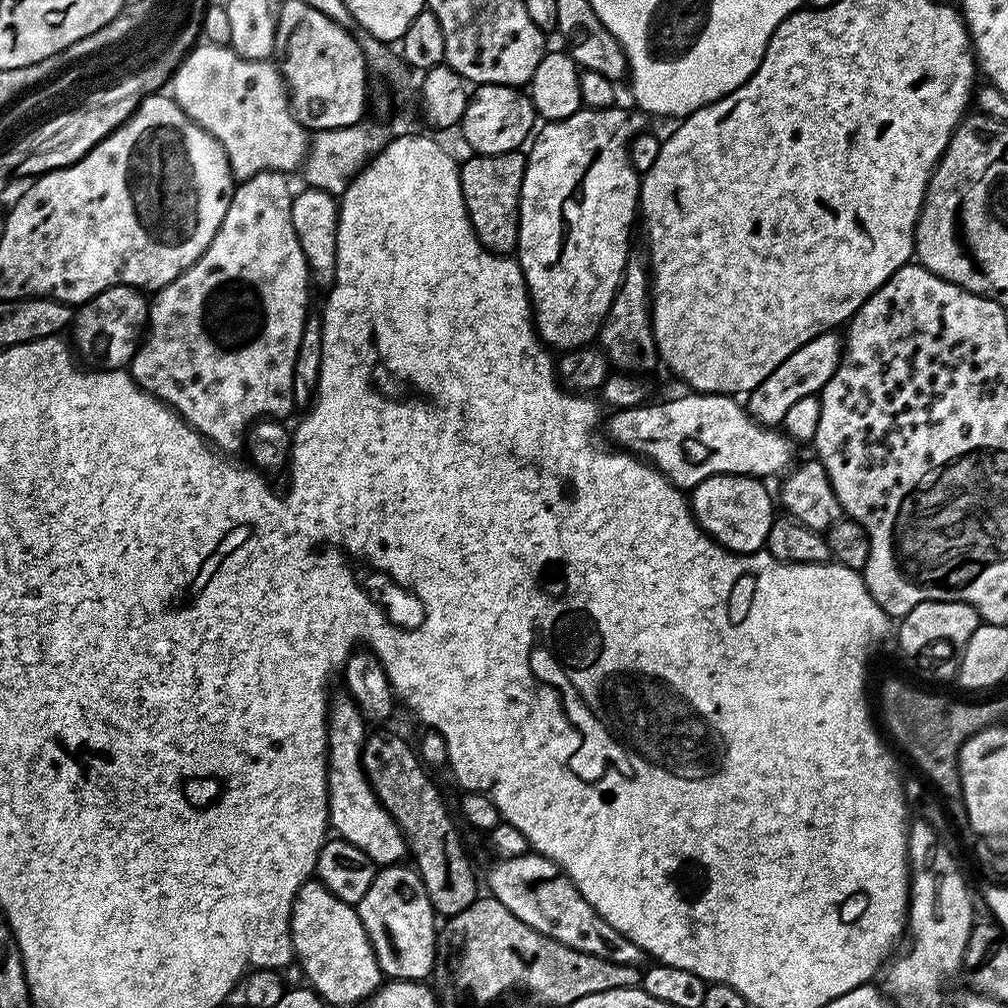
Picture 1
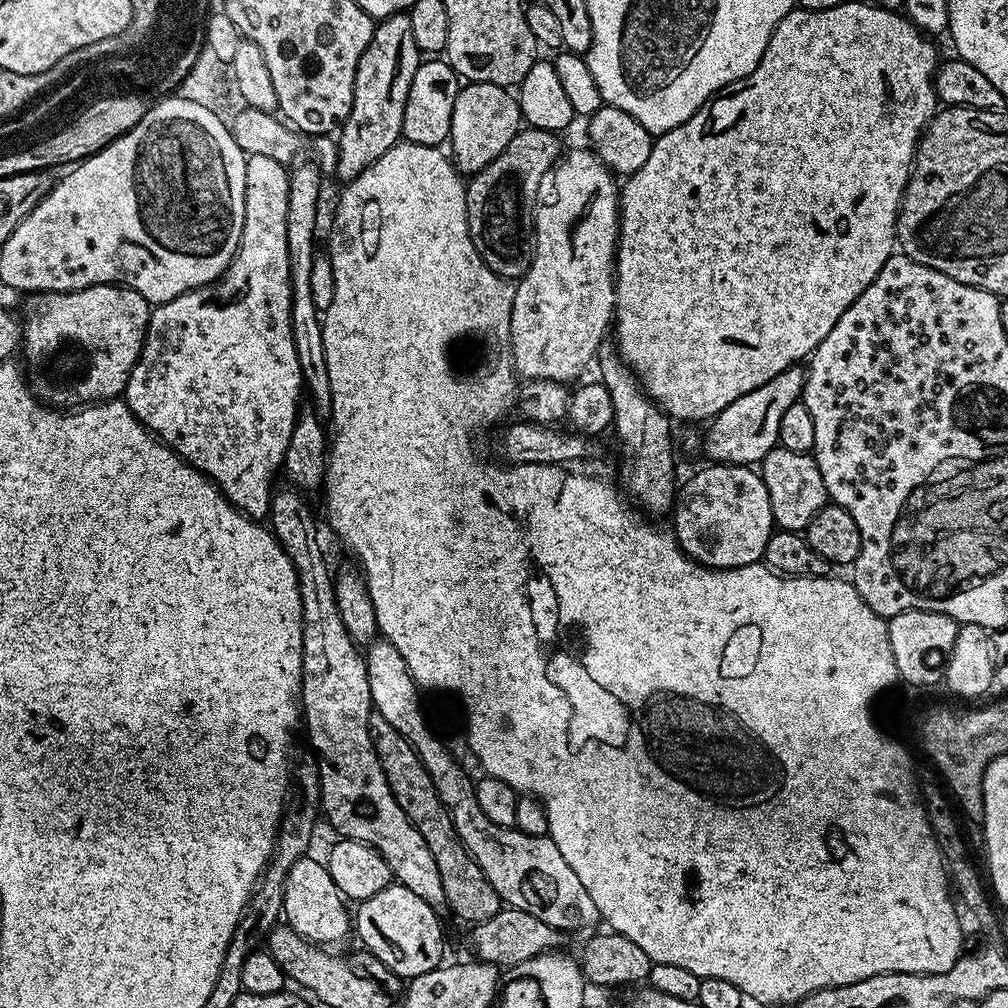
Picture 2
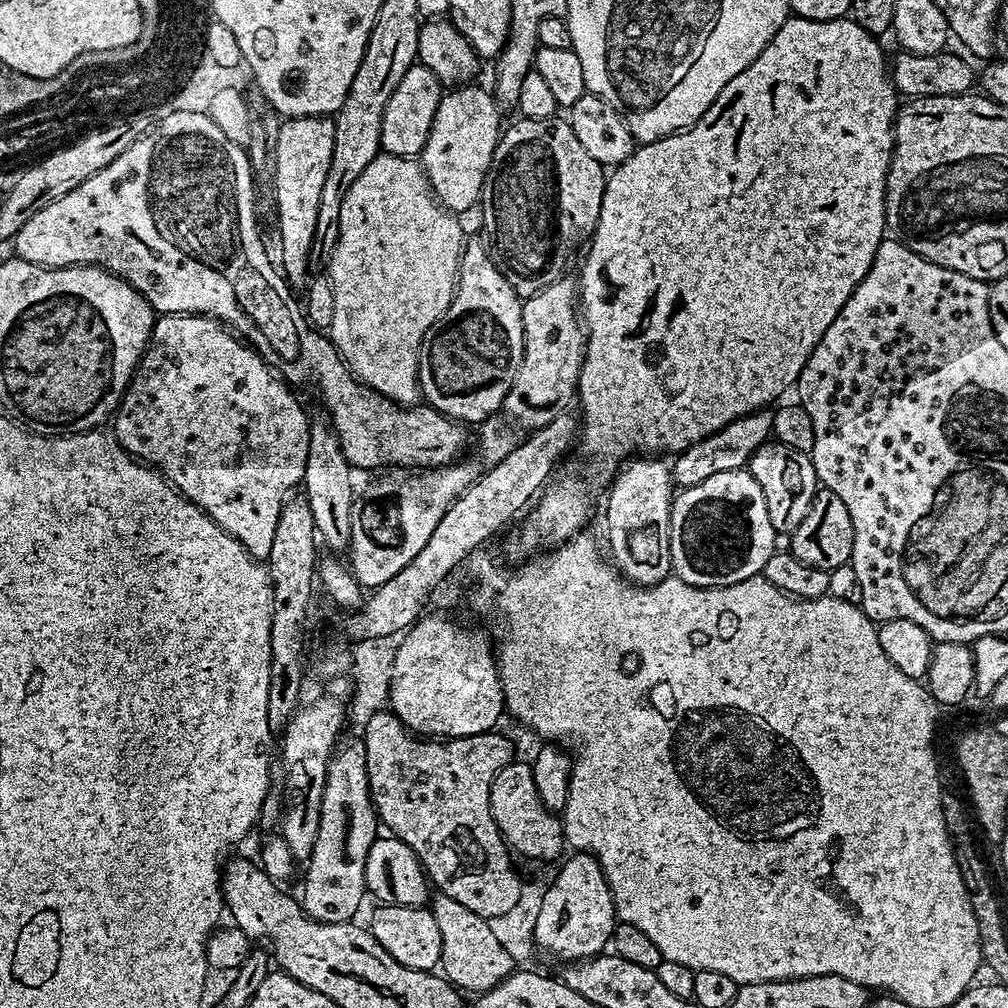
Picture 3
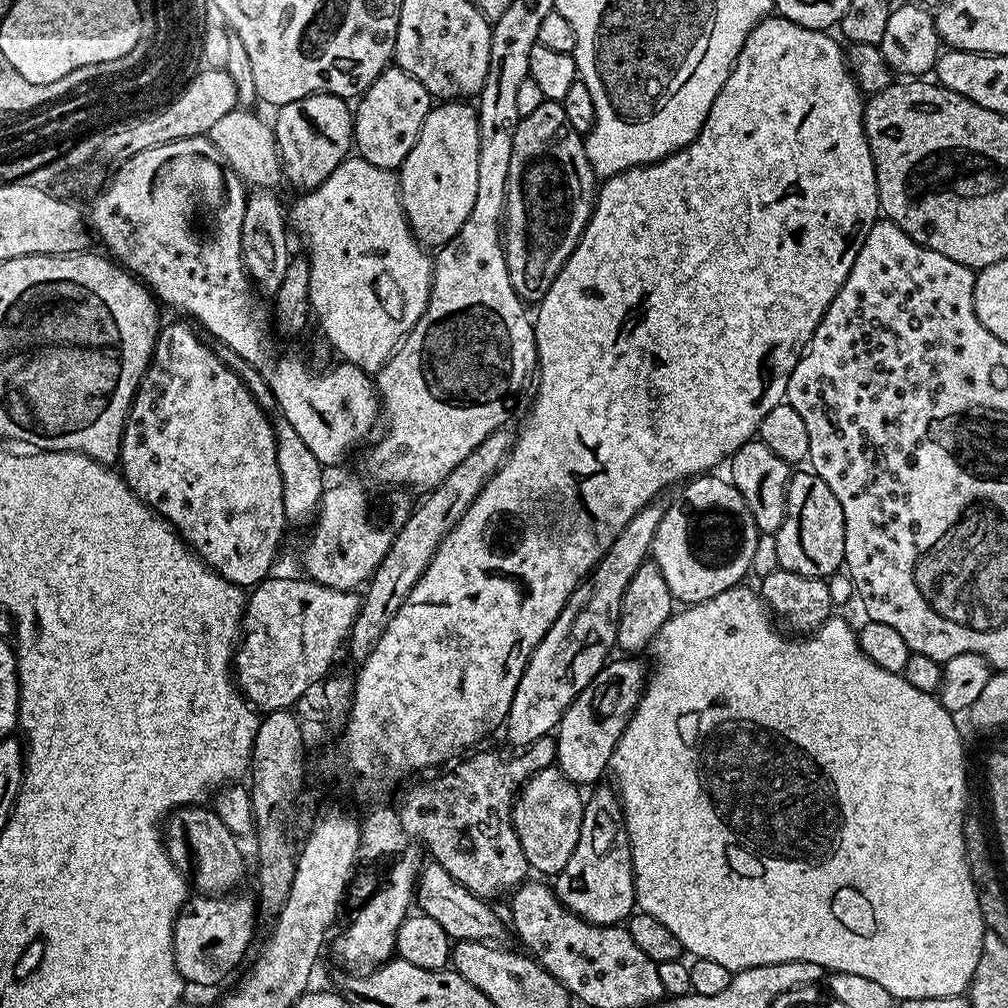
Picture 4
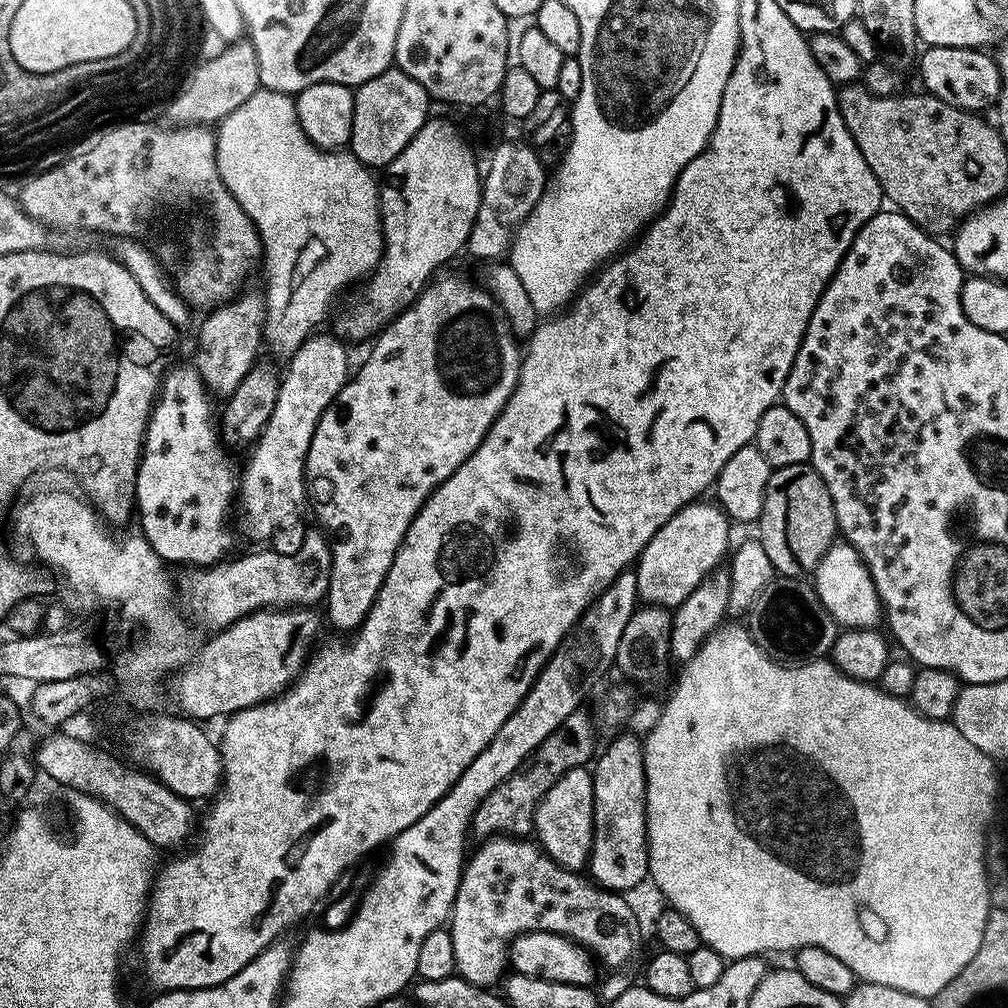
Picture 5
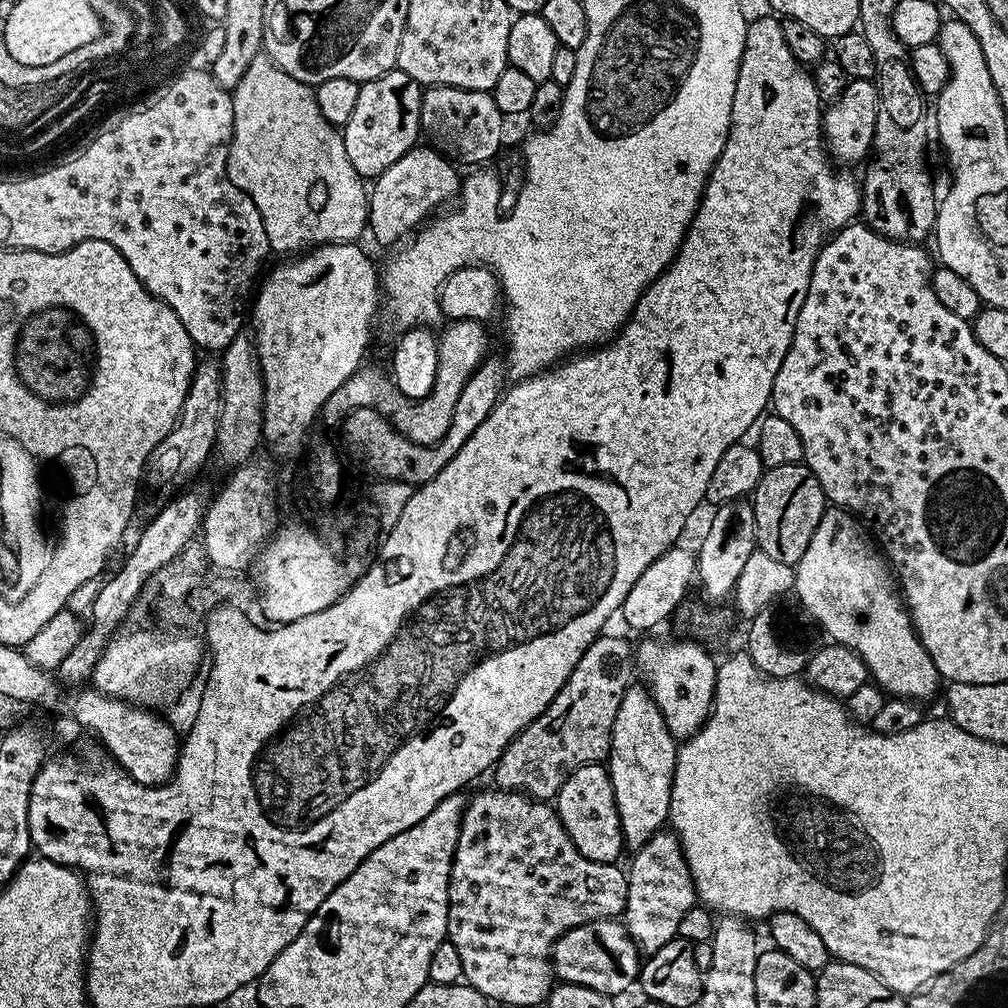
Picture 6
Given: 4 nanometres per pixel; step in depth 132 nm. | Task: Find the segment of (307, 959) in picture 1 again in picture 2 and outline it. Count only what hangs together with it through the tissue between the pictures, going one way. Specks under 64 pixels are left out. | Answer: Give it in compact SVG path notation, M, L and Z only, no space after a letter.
M307 854L292 864L284 884L282 916L287 927L292 928L304 940L321 946L336 946L332 944L340 943L348 932L351 933L352 918L346 910L347 903L344 897L330 877L327 865L321 859L318 861L312 857Z

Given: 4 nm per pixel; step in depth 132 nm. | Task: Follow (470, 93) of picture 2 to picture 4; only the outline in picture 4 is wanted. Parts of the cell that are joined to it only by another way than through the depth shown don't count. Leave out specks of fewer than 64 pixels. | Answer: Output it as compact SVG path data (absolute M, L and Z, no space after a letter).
M440 102L428 113L426 122L422 122L422 130L414 150L406 154L404 163L398 169L400 186L400 204L404 207L404 217L412 235L421 245L436 250L449 244L462 230L466 218L470 218L470 210L474 210L474 198L478 198L478 122L476 108L468 102Z

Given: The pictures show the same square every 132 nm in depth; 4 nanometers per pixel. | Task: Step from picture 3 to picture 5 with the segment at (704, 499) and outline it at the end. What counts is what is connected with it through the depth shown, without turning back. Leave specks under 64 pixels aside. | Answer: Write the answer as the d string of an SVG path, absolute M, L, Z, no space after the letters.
M693 502L678 510L678 514L674 514L641 550L640 558L634 564L641 601L674 610L711 572L721 567L723 560L720 559L729 555L730 521L715 503L704 503Z

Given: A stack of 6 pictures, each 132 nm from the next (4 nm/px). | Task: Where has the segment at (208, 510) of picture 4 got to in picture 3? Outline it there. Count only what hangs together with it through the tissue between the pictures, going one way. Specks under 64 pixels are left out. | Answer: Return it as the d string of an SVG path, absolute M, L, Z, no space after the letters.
M183 312L164 314L152 325L152 337L148 340L148 347L144 349L132 379L128 382L128 389L120 400L120 407L114 413L114 435L116 440L129 454L135 456L142 464L155 468L165 480L168 480L176 491L181 492L190 502L194 502L207 514L226 534L230 534L240 542L244 549L255 560L267 561L270 546L274 546L274 530L278 530L278 518L282 514L282 506L293 490L301 487L306 466L306 454L310 450L310 419L304 413L302 405L296 401L293 389L267 362L249 348L239 336L233 334L220 321L210 316L185 316Z

